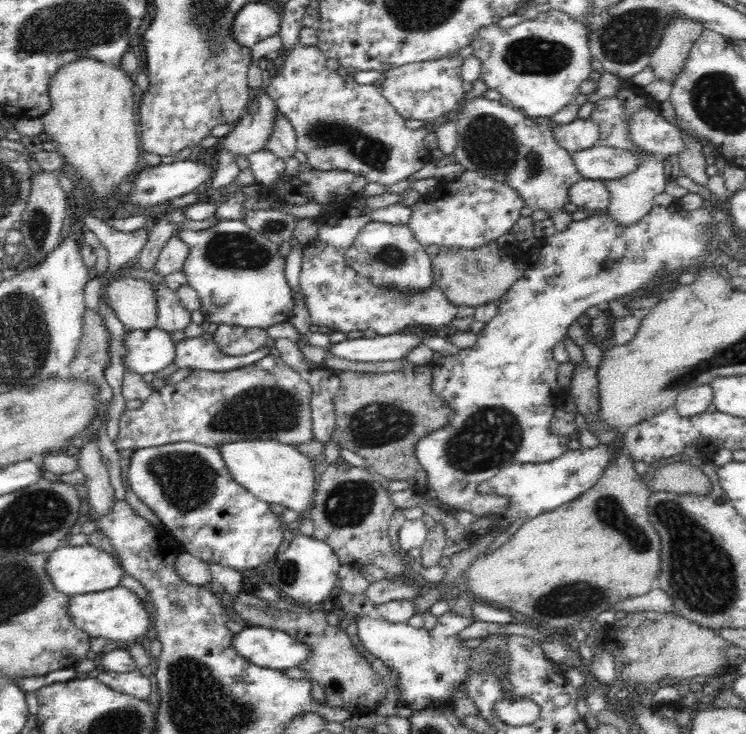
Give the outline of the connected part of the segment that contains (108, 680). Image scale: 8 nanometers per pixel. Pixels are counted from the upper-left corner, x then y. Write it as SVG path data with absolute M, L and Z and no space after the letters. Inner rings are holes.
M138 668L129 673L108 672L99 669L99 674L95 678L112 690L133 696L136 700L146 700L152 694L150 678L140 673Z

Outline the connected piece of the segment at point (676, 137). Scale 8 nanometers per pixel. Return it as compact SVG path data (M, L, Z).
M642 106L630 116L628 142L658 157L678 156L687 140L678 125L672 125L660 115L655 106Z

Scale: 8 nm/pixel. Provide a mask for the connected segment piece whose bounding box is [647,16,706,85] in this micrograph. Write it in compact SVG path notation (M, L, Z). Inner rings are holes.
M674 16L664 28L660 44L647 58L655 78L670 80L673 85L675 76L685 65L692 45L705 31L706 29L699 22Z

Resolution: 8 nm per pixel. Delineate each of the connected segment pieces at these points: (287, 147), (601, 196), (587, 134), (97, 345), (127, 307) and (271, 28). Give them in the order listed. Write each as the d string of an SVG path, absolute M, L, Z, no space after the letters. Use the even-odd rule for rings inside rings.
M279 110L276 111L273 124L272 134L265 144L265 149L272 151L280 159L286 160L297 150L297 137L294 128L286 115Z
M581 178L569 188L569 202L586 210L607 210L611 196L605 181Z
M576 118L568 124L558 125L553 132L557 145L572 154L592 148L600 136L598 125L589 118Z
M86 308L83 318L83 336L79 350L68 370L70 378L94 379L102 387L102 402L111 401L113 392L105 380L104 370L110 363L111 335L101 314Z
M116 278L108 283L106 288L100 289L100 294L106 298L106 304L114 310L118 320L124 325L125 331L151 330L156 327L157 321L157 297L156 290L144 279Z
M249 2L234 16L233 29L229 32L238 44L251 48L256 42L276 35L280 23L281 13L277 7L268 3Z

